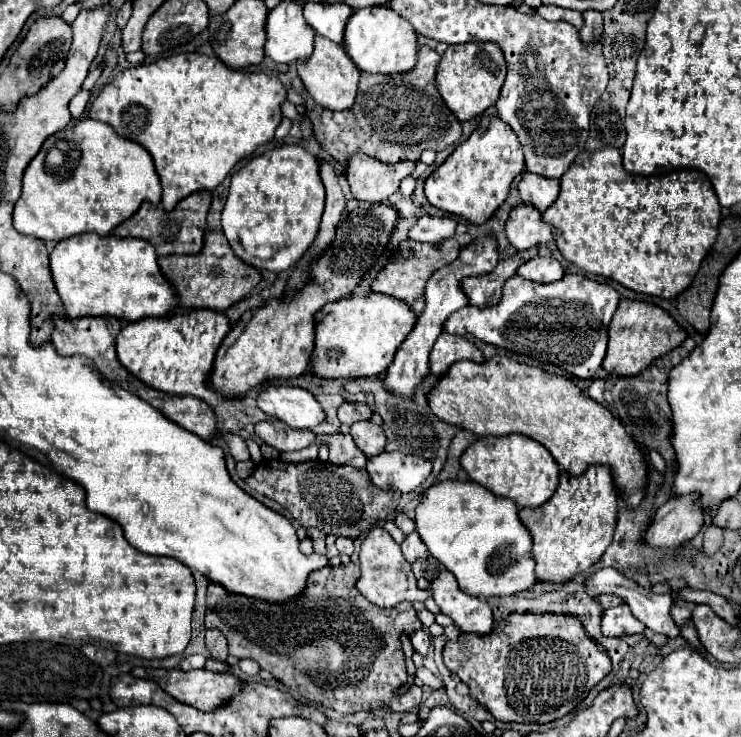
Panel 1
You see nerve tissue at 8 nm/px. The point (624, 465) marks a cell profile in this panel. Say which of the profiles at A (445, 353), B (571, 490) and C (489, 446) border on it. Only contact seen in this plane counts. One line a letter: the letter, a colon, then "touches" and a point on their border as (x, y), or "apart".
A: touches (460, 360)
B: touches (599, 466)
C: touches (532, 439)

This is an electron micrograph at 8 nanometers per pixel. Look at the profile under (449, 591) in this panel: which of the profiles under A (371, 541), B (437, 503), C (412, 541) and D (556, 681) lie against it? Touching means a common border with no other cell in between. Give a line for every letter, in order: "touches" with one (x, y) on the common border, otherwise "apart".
A: touches (417, 582)
B: touches (456, 579)
C: touches (420, 557)
D: touches (480, 633)

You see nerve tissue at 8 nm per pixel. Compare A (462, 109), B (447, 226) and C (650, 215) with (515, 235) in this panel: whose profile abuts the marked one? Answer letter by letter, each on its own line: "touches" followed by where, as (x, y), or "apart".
A: apart
B: apart
C: touches (550, 224)

